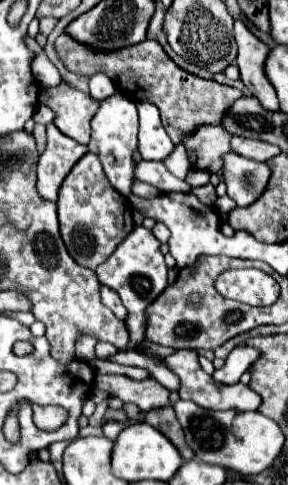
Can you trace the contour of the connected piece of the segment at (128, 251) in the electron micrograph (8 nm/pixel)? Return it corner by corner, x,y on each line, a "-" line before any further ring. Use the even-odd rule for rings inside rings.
143,225
135,226
134,230
118,244
118,248
108,256
108,260
96,268
98,282
102,286
112,288
128,308
128,318
126,318
126,326
130,332
128,348
134,348
144,338
144,310
168,286
166,274
168,268
160,252
160,242
156,240
152,231

